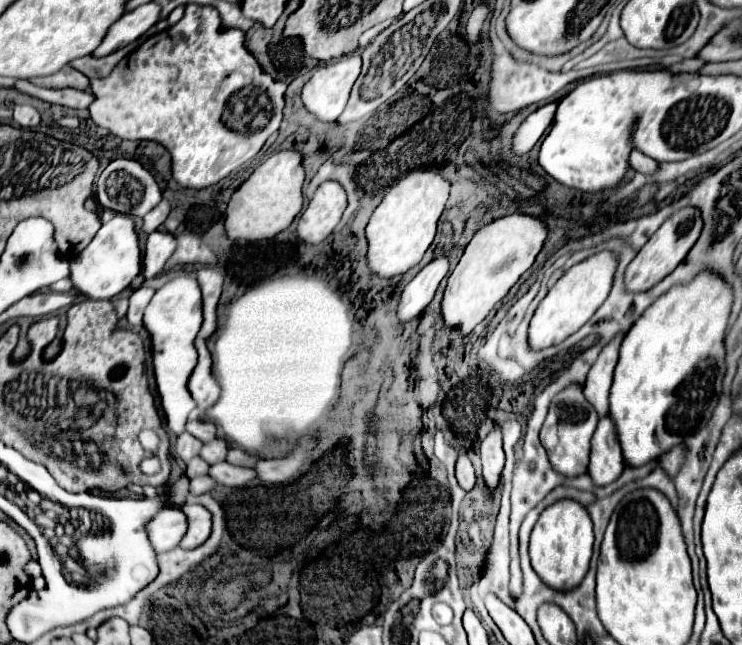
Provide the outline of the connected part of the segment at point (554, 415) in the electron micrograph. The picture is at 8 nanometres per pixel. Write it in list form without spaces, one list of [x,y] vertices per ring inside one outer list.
[[[574,382],[554,396],[550,410],[548,410],[548,416],[546,416],[546,422],[540,432],[540,440],[548,452],[552,466],[560,474],[578,476],[578,474],[586,472],[588,454],[590,454],[590,438],[596,430],[596,424],[598,424],[598,414],[594,412],[594,406],[586,400],[582,384]]]

